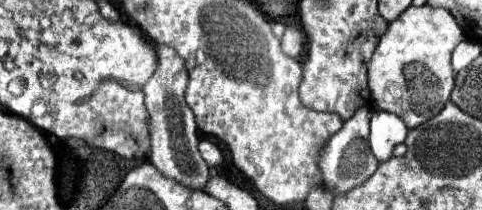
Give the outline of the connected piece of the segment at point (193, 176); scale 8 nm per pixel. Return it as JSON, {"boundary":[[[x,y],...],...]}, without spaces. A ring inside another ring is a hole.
{"boundary":[[[157,45],[157,67],[149,83],[145,85],[145,105],[149,111],[151,127],[151,163],[169,179],[185,185],[193,191],[205,191],[205,185],[211,177],[209,165],[203,161],[197,145],[197,125],[193,111],[185,103],[185,87],[189,83],[189,73],[185,61],[177,55],[175,49]]]}

